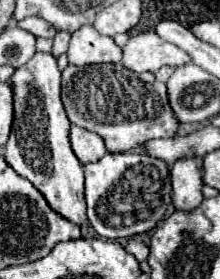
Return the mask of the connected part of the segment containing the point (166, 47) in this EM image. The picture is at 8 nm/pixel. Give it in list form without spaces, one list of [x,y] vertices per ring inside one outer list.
[[[154,31],[138,33],[130,37],[130,41],[122,47],[122,65],[134,73],[156,73],[164,65],[186,65],[190,63],[190,55],[182,51],[180,47],[174,47],[172,43],[160,39]]]

